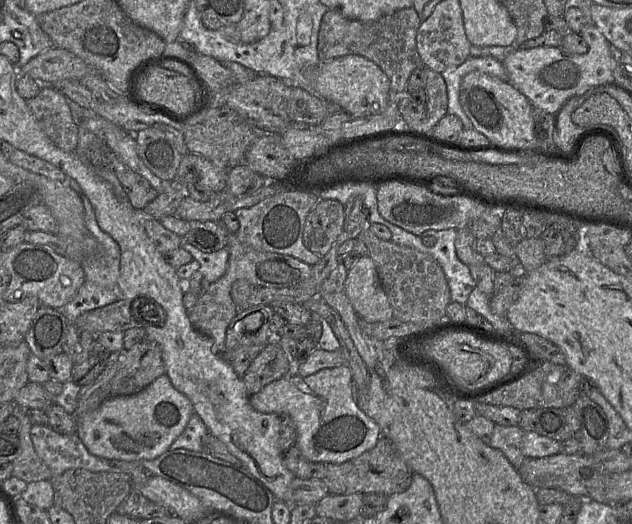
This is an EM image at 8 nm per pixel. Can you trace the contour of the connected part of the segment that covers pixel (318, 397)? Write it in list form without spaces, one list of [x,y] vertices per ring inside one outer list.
[[[347,364],[319,370],[302,377],[284,376],[250,396],[250,404],[260,413],[288,416],[296,428],[296,446],[301,455],[317,463],[341,464],[372,449],[381,437],[378,424],[354,400],[352,372]]]

